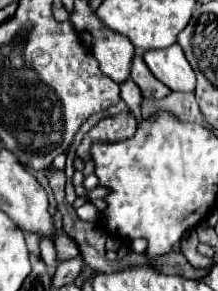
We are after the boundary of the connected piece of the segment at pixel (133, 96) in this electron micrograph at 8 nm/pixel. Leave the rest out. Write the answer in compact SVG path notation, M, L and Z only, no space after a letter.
M127 79L125 83L121 83L119 85L121 87L121 99L127 103L127 107L129 107L129 111L137 117L137 121L141 121L141 113L139 113L139 103L141 103L141 91L139 91L139 87L131 81L131 79Z

